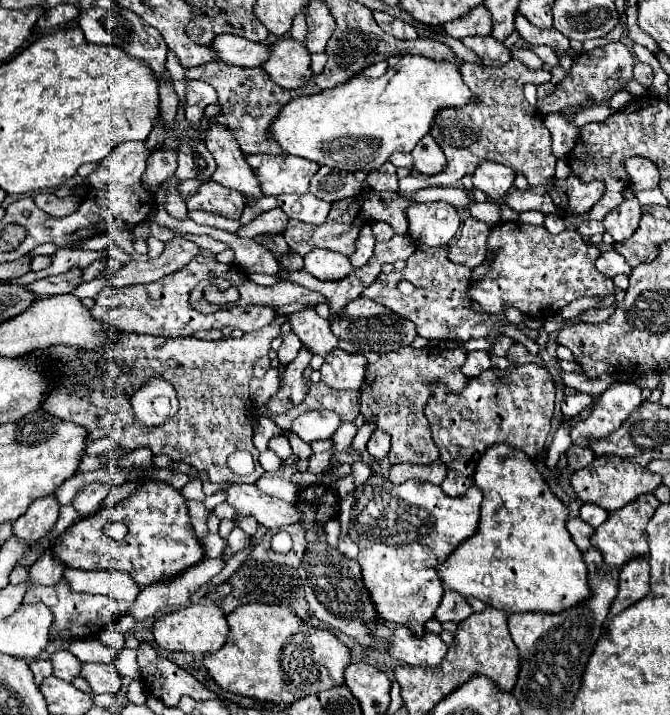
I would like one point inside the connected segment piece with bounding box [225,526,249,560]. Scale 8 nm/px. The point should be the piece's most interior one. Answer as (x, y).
(237, 540)

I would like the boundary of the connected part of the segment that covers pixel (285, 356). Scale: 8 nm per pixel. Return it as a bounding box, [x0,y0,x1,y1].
[277,332,302,366]

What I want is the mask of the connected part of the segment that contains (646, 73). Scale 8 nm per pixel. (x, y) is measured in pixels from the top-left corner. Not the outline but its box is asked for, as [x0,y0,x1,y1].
[633,62,653,88]

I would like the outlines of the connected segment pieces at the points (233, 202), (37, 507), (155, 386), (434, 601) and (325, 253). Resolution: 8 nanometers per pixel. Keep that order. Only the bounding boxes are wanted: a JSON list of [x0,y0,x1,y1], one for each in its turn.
[[187,180,245,218],[13,494,61,540],[131,378,177,426],[349,478,483,636],[303,248,353,280]]

